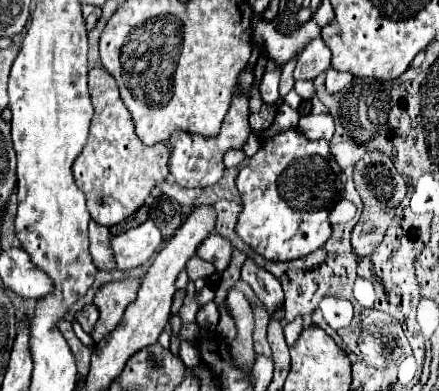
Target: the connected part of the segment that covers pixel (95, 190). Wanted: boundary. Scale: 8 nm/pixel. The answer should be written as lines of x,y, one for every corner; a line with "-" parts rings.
94,67
88,75
88,87
94,105
94,117
90,121
88,141
74,163
74,177
76,185
86,193
92,219
100,225
112,227
140,209
156,183
168,177
170,149
166,143
148,147
138,139
132,115
120,99
116,81
106,69

